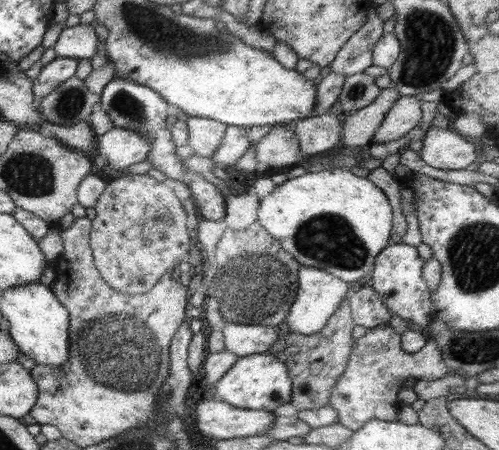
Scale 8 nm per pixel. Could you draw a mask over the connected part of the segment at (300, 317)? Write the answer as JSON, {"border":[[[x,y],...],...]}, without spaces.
{"border":[[[300,266],[297,274],[297,292],[295,300],[291,303],[289,312],[283,322],[291,333],[309,336],[319,332],[327,318],[335,312],[341,300],[347,297],[347,283],[331,276],[328,272]]]}

